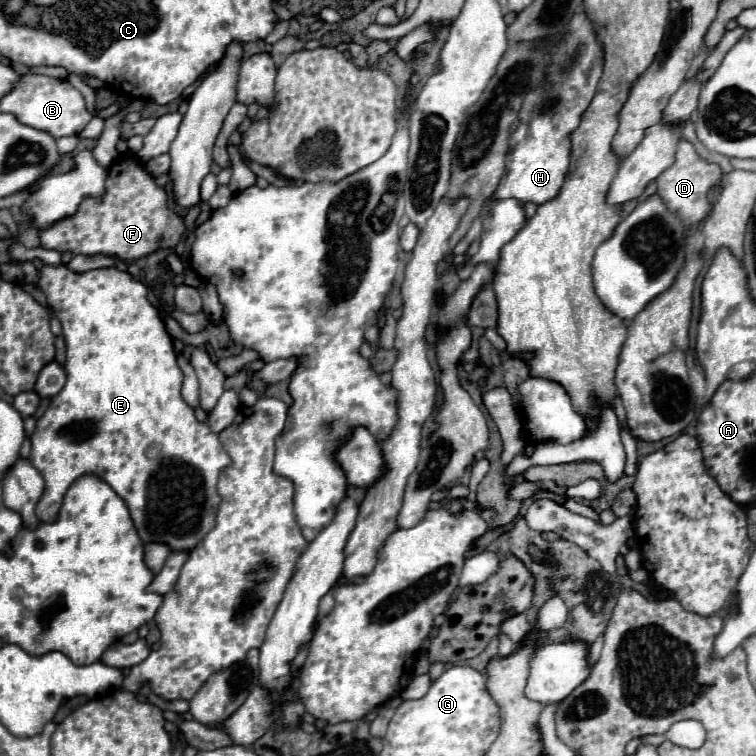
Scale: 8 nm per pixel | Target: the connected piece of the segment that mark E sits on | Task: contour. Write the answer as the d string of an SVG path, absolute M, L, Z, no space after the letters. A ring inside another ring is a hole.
M44 266L42 274L40 274L40 282L38 288L46 294L48 304L52 308L52 312L58 316L58 320L64 324L64 342L66 342L66 384L64 388L50 400L46 412L38 418L36 422L36 430L32 440L32 452L30 452L30 462L34 464L34 468L38 468L38 472L42 474L44 482L46 482L46 490L40 498L40 502L36 504L36 516L40 522L54 522L64 494L70 488L70 484L84 476L84 474L94 474L98 478L102 478L106 484L110 484L110 488L126 502L130 516L134 520L134 526L138 530L138 536L144 544L148 542L160 542L166 544L172 552L192 552L196 548L196 544L214 528L216 524L216 512L218 512L218 504L220 504L220 496L216 492L216 484L218 484L218 476L224 468L230 466L230 456L226 454L226 450L222 448L218 434L212 434L208 424L198 422L194 416L194 410L182 400L180 396L180 386L182 386L182 370L176 364L176 354L172 348L172 338L166 332L166 326L162 322L162 318L158 316L158 310L148 302L146 298L146 286L142 282L136 282L128 272L120 272L116 268L102 268L102 270L90 270L84 274L76 274L72 270L68 270L68 266Z

